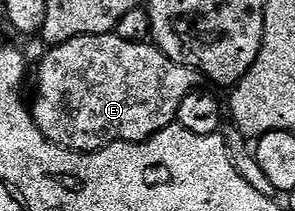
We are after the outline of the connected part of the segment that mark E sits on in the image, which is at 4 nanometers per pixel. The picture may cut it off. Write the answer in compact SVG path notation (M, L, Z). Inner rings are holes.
M116 33L75 37L58 47L49 47L37 67L37 92L31 110L35 125L55 145L72 151L98 151L113 143L142 143L155 133L174 126L177 110L187 93L202 86L200 71L171 61L152 42L123 41Z

